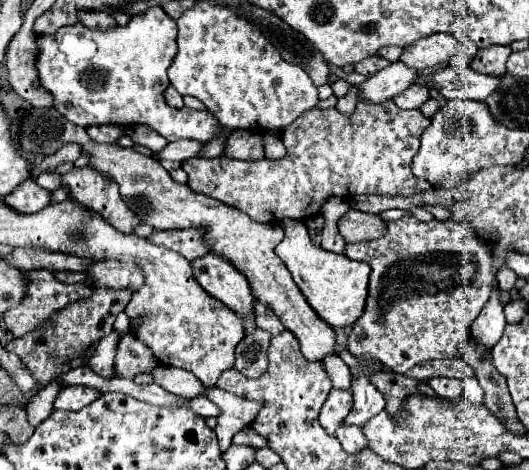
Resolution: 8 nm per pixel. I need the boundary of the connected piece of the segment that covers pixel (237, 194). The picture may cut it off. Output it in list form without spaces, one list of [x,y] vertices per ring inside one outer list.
[[[358,101],[356,113],[344,117],[336,109],[312,109],[300,115],[288,129],[280,133],[280,139],[286,147],[286,157],[272,161],[238,161],[230,157],[194,157],[182,163],[182,169],[188,173],[188,187],[196,193],[204,193],[212,199],[218,199],[224,205],[230,205],[250,219],[260,223],[280,223],[284,217],[306,221],[312,215],[318,215],[322,203],[332,197],[356,197],[356,195],[412,195],[422,189],[422,181],[414,177],[410,165],[412,157],[418,153],[420,135],[428,127],[430,119],[422,117],[418,109],[406,111],[394,105],[394,101],[384,101],[380,105],[366,105]]]

